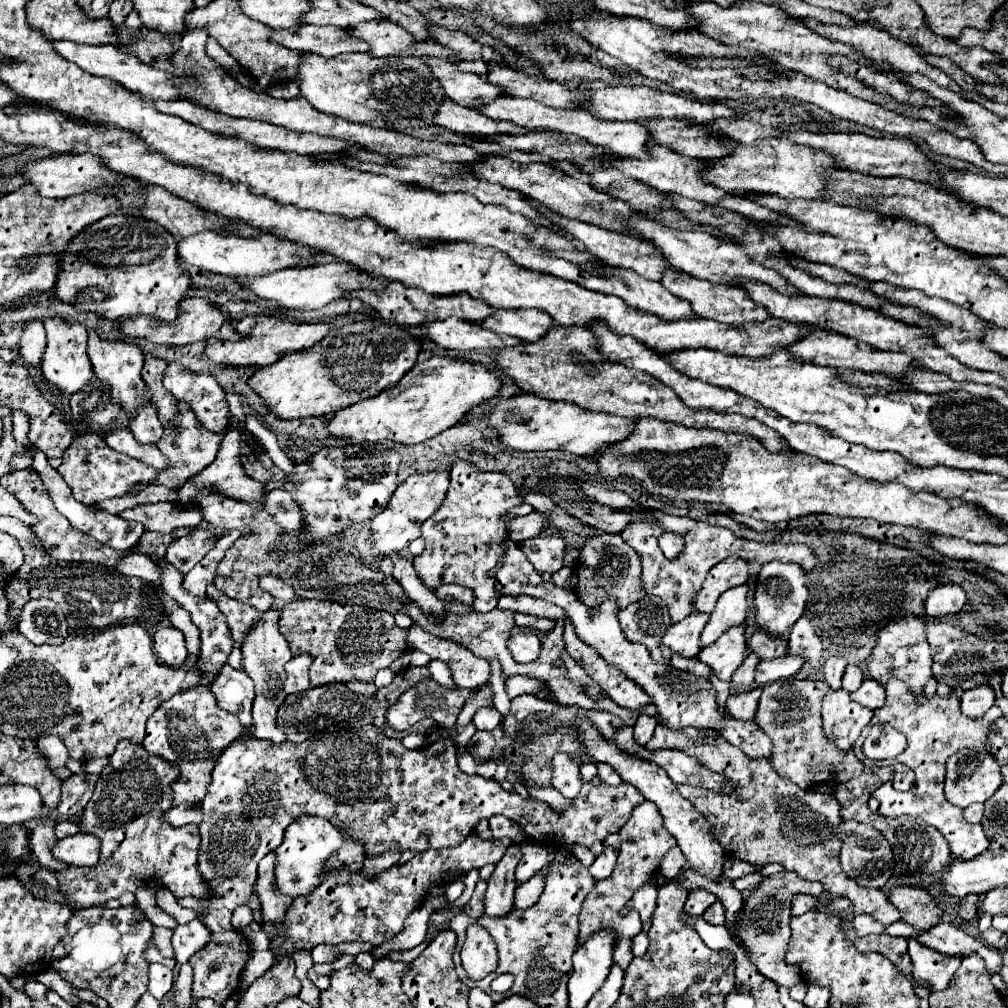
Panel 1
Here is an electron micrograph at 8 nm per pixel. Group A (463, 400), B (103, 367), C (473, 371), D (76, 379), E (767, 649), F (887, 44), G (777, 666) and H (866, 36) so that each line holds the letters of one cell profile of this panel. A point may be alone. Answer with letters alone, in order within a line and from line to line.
A C
B
D
E
F H
G

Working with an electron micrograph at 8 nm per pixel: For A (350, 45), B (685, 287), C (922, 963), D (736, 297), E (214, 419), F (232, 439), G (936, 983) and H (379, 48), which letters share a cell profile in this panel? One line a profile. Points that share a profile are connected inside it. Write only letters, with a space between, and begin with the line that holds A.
A
B D
C G
E
F
H

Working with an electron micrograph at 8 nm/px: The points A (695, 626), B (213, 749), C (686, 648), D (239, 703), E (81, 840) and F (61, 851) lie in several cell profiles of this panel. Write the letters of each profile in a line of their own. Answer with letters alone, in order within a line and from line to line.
A C
B
D
E F

